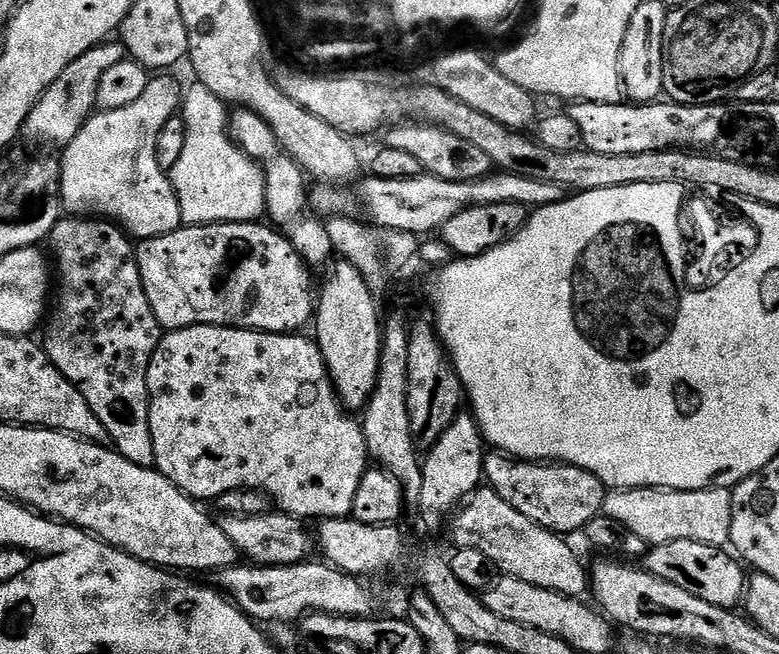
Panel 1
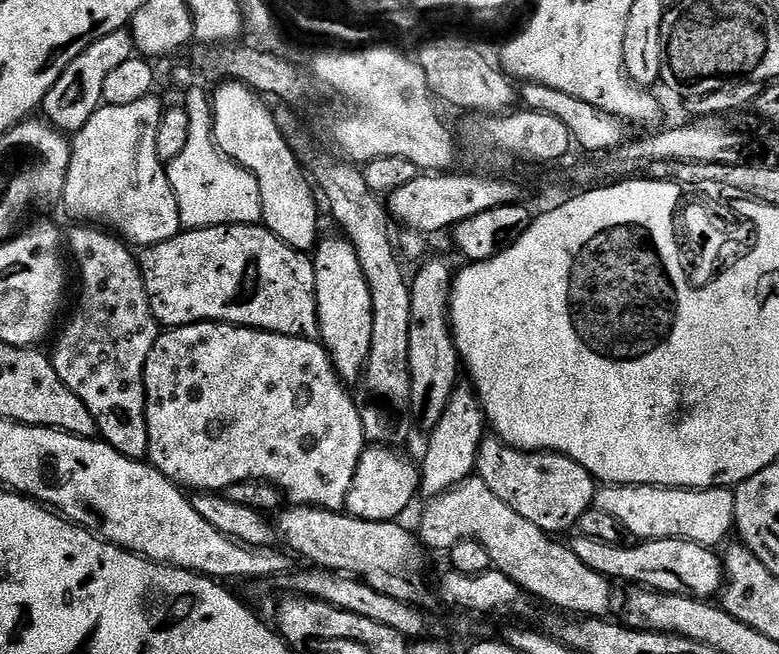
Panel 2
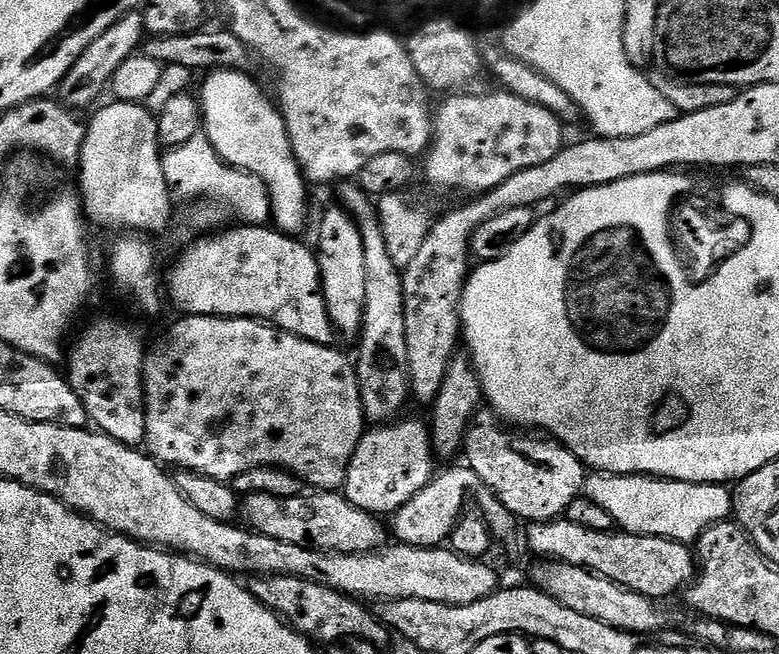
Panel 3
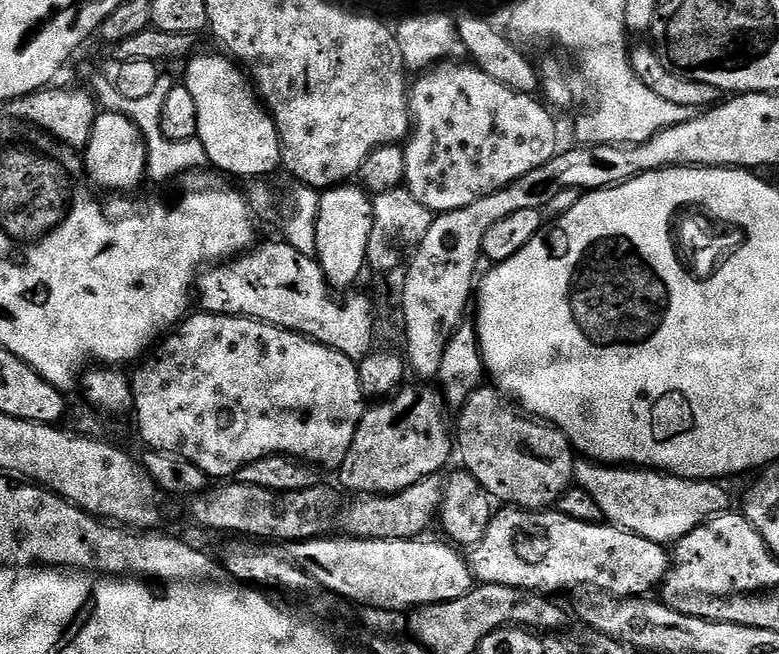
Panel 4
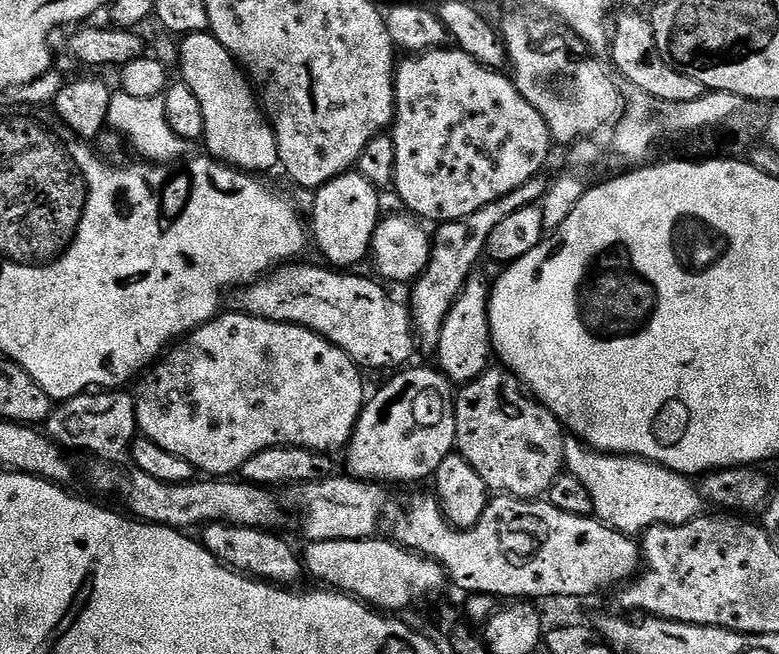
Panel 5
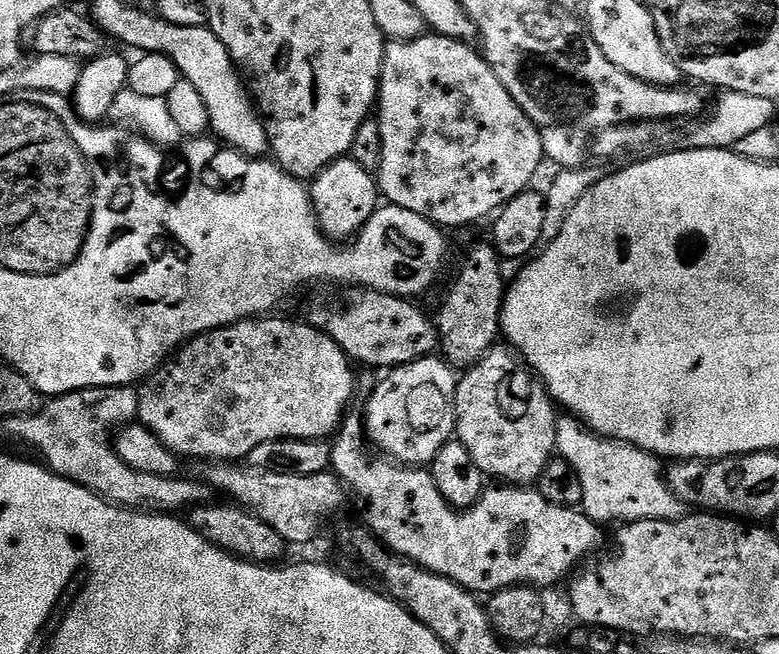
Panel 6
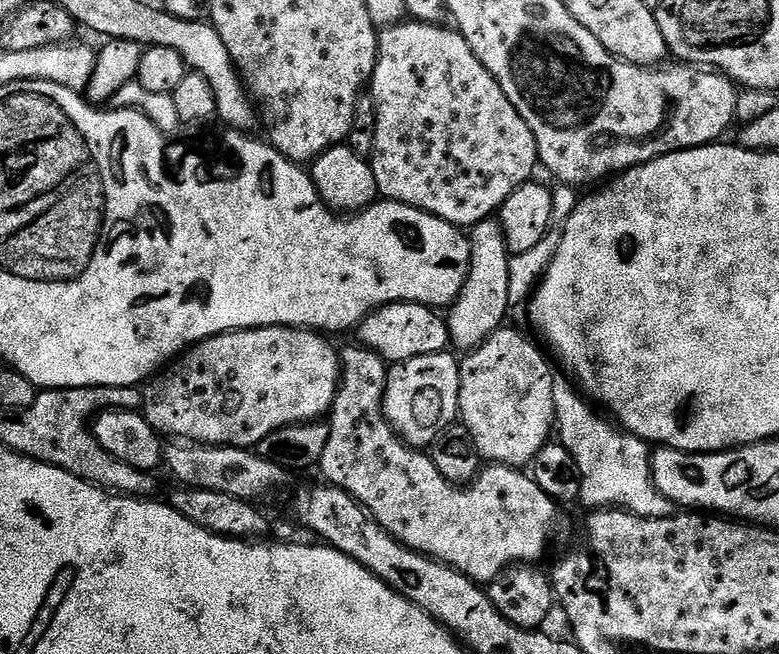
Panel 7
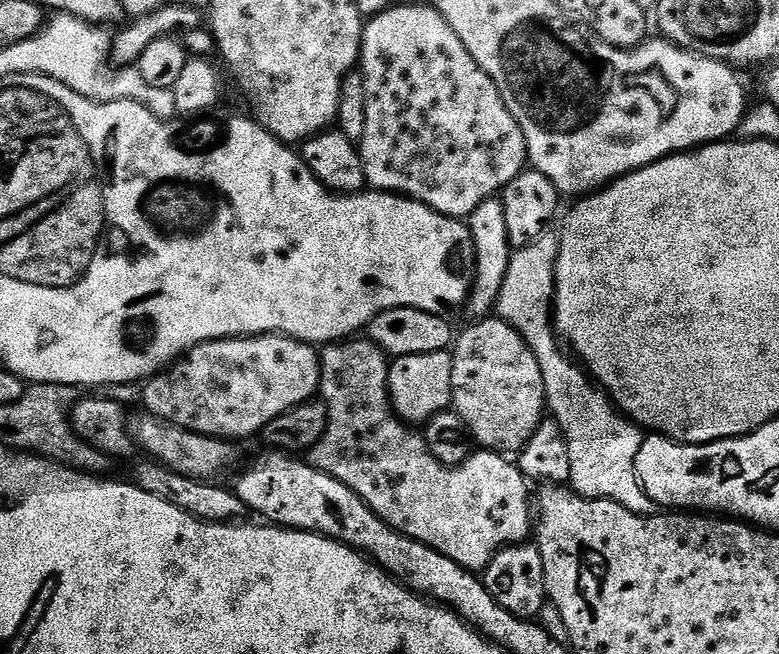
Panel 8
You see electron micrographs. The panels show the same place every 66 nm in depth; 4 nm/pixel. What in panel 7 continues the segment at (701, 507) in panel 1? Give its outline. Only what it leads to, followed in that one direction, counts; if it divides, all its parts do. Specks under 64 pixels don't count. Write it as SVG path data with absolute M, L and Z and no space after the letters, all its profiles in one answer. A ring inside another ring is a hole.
M556 378L553 382L556 415L554 428L559 443L564 444L566 450L570 450L574 462L578 462L579 503L585 504L588 510L619 508L634 516L643 516L646 520L673 515L674 505L656 489L652 481L652 458L648 441L632 436L607 419L604 421L592 409L595 407L581 395L577 385L571 379L563 379Z

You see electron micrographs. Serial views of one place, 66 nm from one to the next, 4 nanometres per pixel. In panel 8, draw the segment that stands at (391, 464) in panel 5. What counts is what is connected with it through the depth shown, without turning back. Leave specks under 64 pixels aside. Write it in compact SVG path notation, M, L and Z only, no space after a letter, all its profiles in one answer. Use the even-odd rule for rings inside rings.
M451 351L397 356L388 365L388 395L397 416L409 426L424 426L439 412L452 408L452 354Z

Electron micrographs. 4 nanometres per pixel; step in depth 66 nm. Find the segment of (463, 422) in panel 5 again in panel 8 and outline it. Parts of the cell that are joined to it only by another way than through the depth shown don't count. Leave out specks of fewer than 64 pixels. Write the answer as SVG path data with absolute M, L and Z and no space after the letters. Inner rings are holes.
M480 318L465 330L464 333L457 335L454 340L454 347L451 349L452 354L452 408L466 422L466 426L472 432L472 439L481 449L489 452L498 452L501 454L516 454L521 448L524 448L530 438L540 425L541 420L546 416L546 401L544 398L544 383L542 382L542 370L538 370L538 358L534 358L534 354L530 350L530 346L526 346L526 342L522 338L522 334L518 334L518 330L514 330L514 326L510 326L504 320L499 318Z

